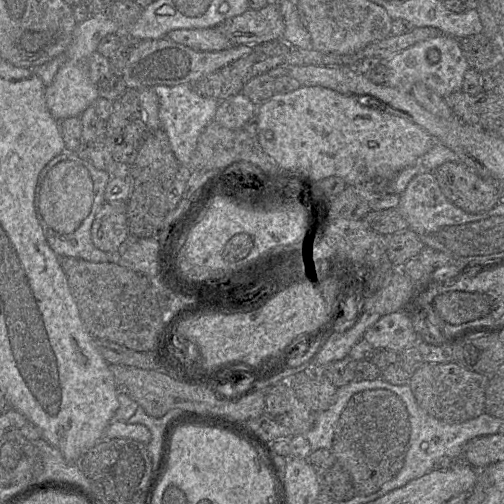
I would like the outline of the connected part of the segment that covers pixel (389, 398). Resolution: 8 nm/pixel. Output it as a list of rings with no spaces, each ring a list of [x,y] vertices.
[[[385,389],[354,394],[337,421],[332,444],[336,461],[351,475],[356,496],[377,492],[402,468],[409,447],[410,422],[404,403]]]

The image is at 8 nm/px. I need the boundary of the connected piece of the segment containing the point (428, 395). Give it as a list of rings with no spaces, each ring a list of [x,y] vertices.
[[[454,361],[423,362],[410,377],[408,384],[423,410],[440,421],[457,424],[476,418],[484,412],[488,380],[489,376],[468,370]]]

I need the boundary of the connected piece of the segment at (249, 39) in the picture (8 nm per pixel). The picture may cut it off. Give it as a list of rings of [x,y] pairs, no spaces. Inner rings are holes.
[[[268,3],[259,10],[247,9],[211,28],[218,28],[232,46],[258,45],[282,39],[284,21],[277,4]]]

